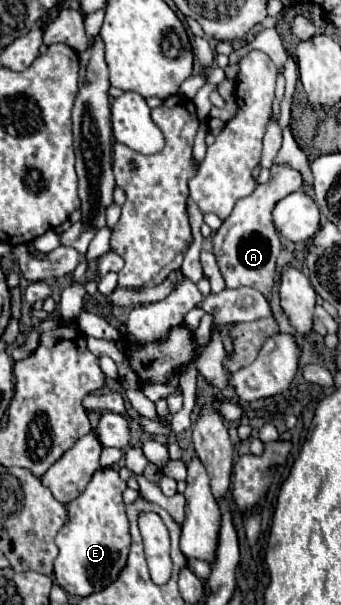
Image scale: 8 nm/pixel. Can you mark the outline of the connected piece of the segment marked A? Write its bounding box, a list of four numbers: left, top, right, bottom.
[213,164,303,298]

